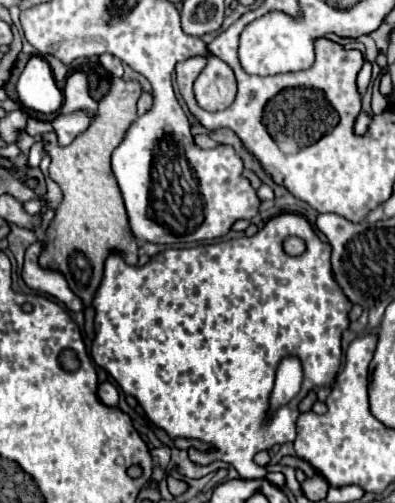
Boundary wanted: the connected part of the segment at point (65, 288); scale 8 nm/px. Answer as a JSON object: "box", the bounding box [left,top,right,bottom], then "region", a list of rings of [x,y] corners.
{"box":[23,242,84,312],"region":[[[39,242],[31,244],[25,254],[25,266],[23,266],[23,280],[29,288],[35,288],[39,292],[51,294],[51,297],[62,303],[72,312],[82,311],[84,305],[80,298],[75,296],[67,284],[67,278],[57,270],[43,270],[37,262],[39,258]]]}

